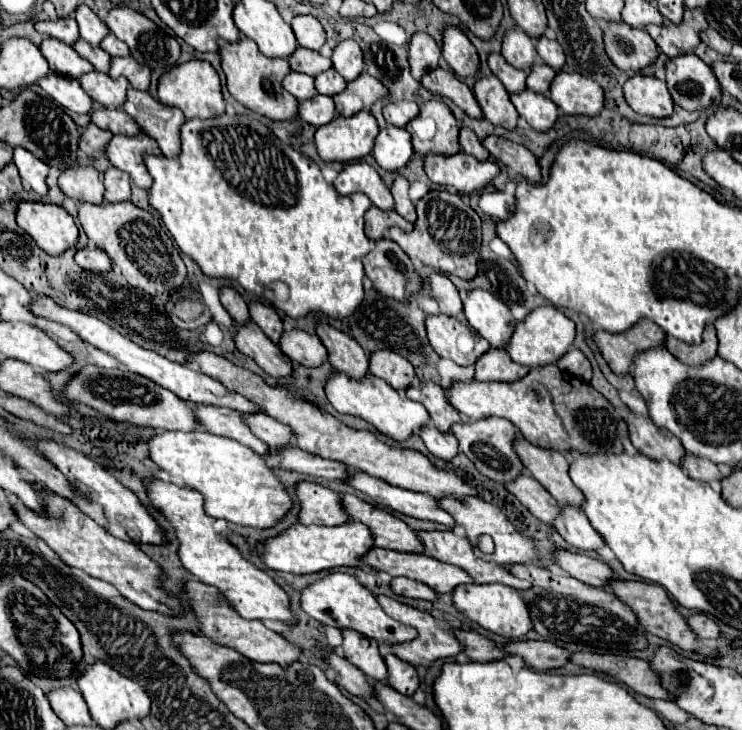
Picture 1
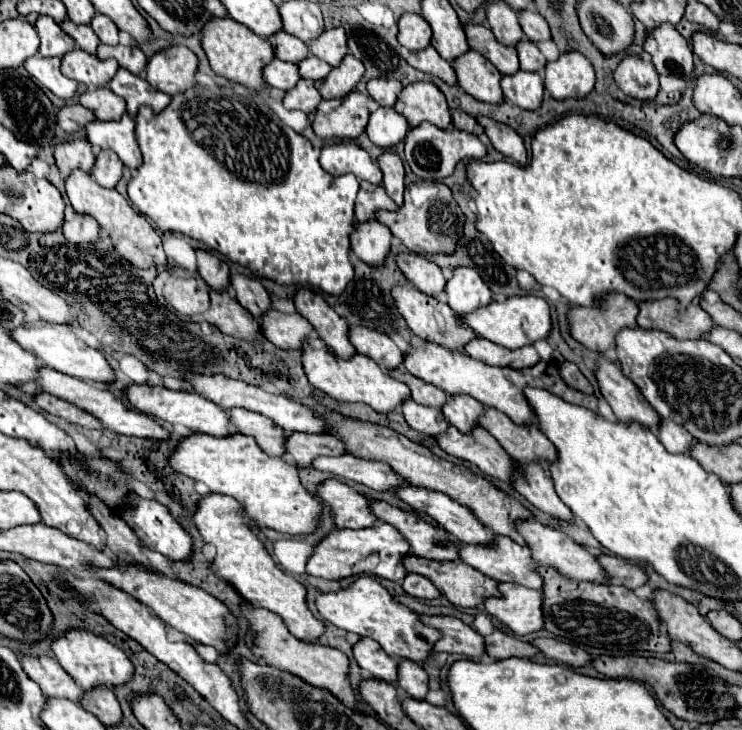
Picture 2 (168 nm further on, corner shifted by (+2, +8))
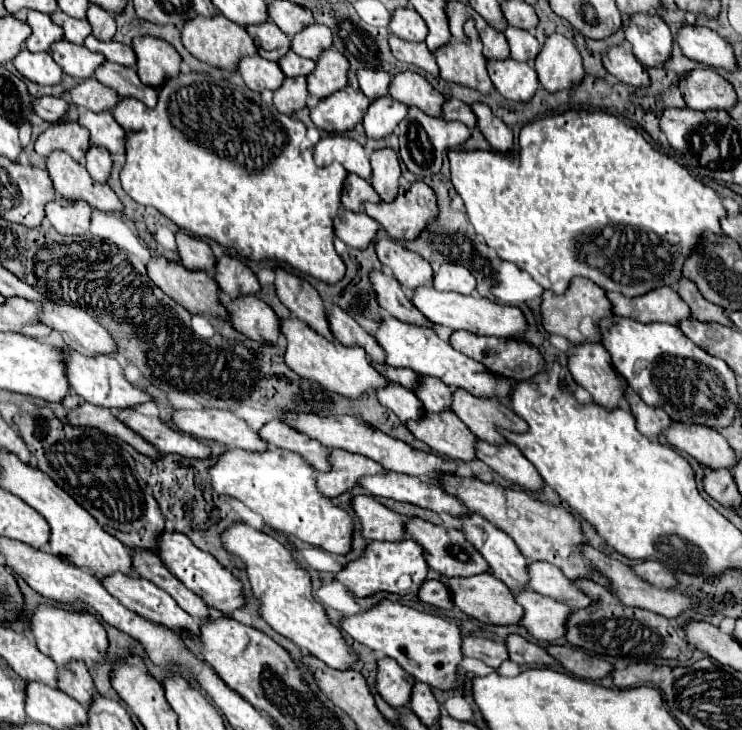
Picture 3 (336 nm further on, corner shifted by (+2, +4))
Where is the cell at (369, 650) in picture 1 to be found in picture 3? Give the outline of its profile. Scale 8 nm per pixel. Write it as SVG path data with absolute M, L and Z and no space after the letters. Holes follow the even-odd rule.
M390 658L378 660L376 690L390 706L400 708L400 706L408 704L412 684L414 684L414 678L408 672L404 672L394 660L390 660Z

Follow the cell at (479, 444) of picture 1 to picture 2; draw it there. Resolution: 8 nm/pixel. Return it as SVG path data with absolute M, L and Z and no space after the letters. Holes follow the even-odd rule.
M458 394L458 396L450 396L446 400L446 404L442 406L442 414L444 418L456 426L460 432L470 432L470 428L478 426L478 416L482 414L482 404L466 394Z

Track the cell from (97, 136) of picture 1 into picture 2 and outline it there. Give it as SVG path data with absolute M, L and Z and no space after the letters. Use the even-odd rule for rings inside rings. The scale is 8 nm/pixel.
M66 104L58 110L58 126L68 134L76 134L94 120L94 114L82 104Z

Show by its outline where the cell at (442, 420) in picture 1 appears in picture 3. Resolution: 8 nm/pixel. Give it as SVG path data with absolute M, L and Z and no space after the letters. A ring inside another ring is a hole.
M374 364L374 368L376 368L382 376L386 376L390 382L402 384L404 388L408 388L408 390L412 390L412 392L420 386L418 374L416 374L416 372L410 372L408 368L392 368L392 366L388 366L388 364Z

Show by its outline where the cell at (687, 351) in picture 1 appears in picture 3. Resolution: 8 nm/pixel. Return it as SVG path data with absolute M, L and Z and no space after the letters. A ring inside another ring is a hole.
M660 288L638 298L626 298L620 292L608 292L608 298L616 316L638 322L668 322L678 326L682 320L692 316L688 304L672 288Z

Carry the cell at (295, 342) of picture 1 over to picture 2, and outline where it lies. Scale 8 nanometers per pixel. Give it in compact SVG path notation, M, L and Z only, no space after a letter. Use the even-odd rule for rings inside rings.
M274 308L262 316L262 336L278 348L300 348L302 340L312 334L312 326L300 314L284 314Z

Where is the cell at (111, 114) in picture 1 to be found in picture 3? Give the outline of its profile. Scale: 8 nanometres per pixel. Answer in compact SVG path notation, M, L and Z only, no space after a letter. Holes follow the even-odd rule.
M94 78L80 82L76 88L70 90L70 96L72 96L72 104L92 112L114 110L114 106L120 102L120 96L116 96L114 90L106 88Z

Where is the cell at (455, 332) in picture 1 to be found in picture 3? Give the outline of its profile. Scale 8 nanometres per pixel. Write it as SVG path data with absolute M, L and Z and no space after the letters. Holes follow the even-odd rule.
M372 272L372 284L374 284L376 296L378 296L378 304L390 316L394 316L406 324L436 328L436 324L426 320L426 316L422 316L422 312L418 312L418 308L414 308L412 300L404 294L402 286L398 284L398 280L394 276L390 276L386 272Z

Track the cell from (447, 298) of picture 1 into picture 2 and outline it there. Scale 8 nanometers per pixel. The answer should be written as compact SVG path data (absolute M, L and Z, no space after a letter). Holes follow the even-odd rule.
M400 252L396 262L402 274L408 278L408 282L416 286L420 292L428 296L438 296L438 294L442 296L446 278L442 276L442 270L434 262L412 252Z

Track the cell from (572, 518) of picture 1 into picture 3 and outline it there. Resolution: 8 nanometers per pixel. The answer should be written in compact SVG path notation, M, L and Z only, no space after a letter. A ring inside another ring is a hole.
M478 442L478 458L488 464L494 472L498 472L504 480L512 482L514 486L520 486L524 490L532 492L542 492L544 490L544 480L536 472L534 464L514 446L492 446Z

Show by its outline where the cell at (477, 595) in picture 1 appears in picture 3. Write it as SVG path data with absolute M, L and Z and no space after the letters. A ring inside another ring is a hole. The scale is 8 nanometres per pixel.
M520 590L514 594L514 598L524 608L520 626L524 626L534 638L552 642L564 636L564 622L570 606L538 596L532 590Z

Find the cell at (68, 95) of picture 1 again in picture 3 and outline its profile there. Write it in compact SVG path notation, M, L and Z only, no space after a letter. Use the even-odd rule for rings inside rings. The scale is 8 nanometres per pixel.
M22 50L14 58L14 66L26 80L32 80L40 86L58 86L64 76L60 66L54 62L54 58L48 52L34 54L34 52Z

